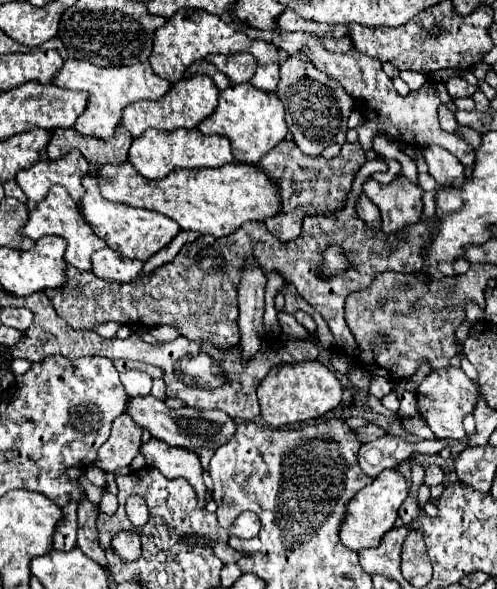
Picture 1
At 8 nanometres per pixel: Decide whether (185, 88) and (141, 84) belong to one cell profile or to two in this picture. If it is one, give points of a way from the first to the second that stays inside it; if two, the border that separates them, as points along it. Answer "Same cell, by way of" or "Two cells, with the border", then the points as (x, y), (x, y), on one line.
Two cells, with the border (121, 124), (124, 107), (137, 103), (139, 100), (157, 101), (166, 95), (171, 84)

